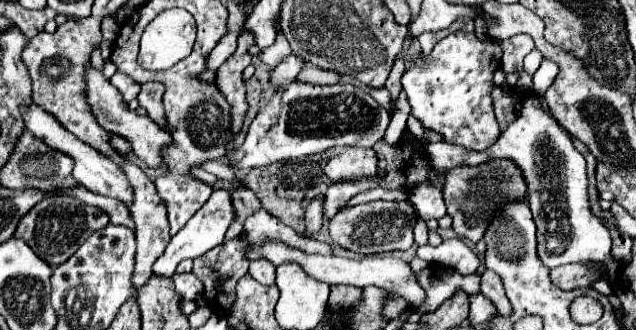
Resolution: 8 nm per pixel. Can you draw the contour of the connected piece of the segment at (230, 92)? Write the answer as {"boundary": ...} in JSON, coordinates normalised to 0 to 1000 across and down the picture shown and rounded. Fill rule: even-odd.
{"boundary":[[[384,97],[374,115],[374,145],[371,158],[346,200],[343,212],[343,267],[349,279],[349,291],[355,297],[355,309],[362,315],[362,339],[365,339],[365,406],[374,406],[384,370],[384,352],[390,339],[390,315],[387,315],[387,267],[381,248],[381,212],[393,194],[393,164],[390,145],[399,133],[396,103]]]}

